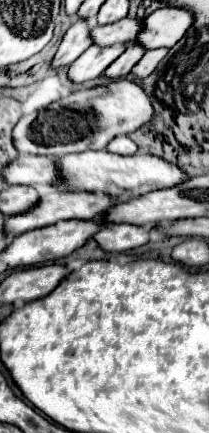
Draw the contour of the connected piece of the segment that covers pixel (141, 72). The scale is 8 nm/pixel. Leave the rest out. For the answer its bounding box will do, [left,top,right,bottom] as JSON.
[132,49,168,79]

